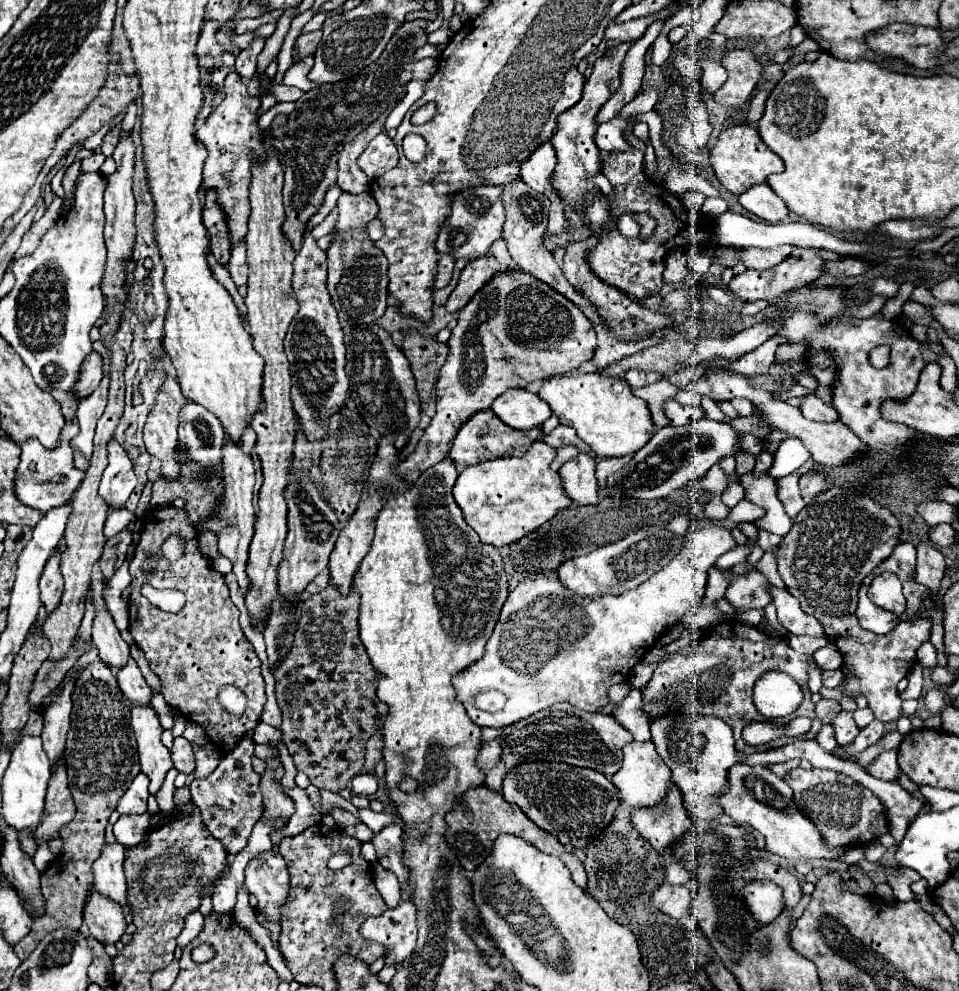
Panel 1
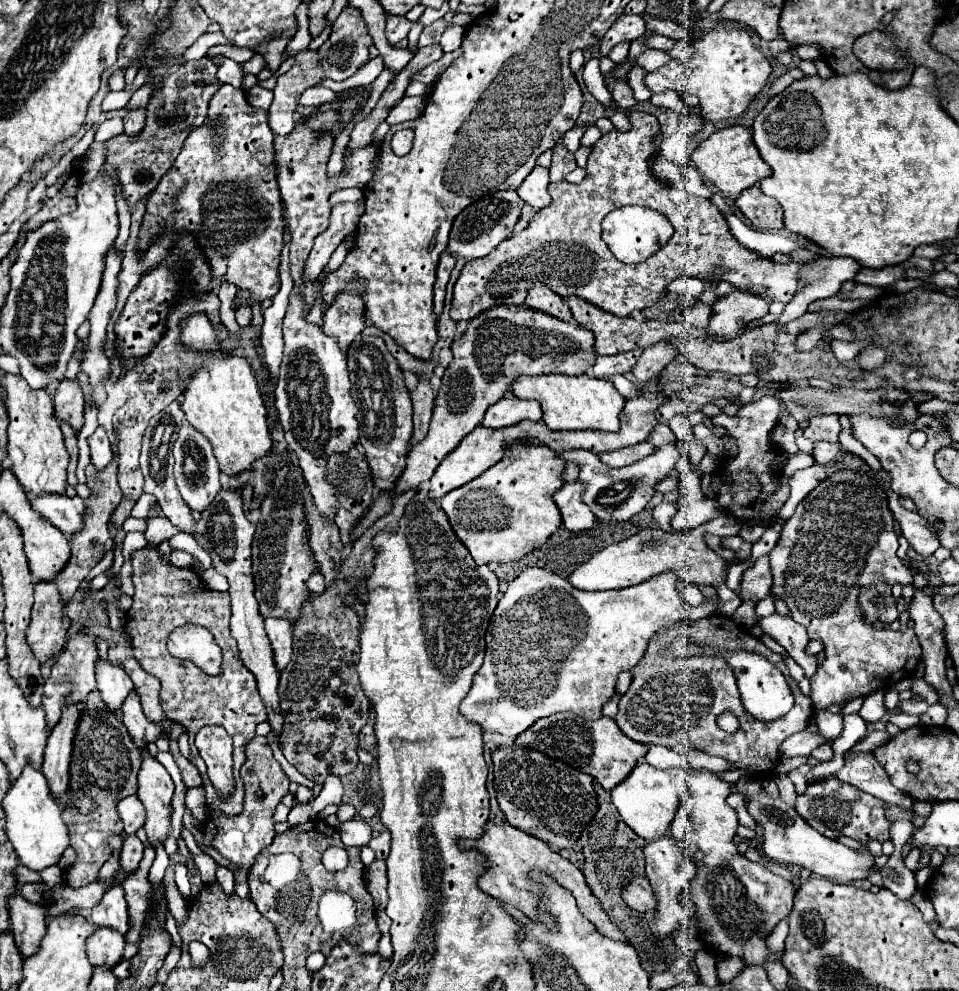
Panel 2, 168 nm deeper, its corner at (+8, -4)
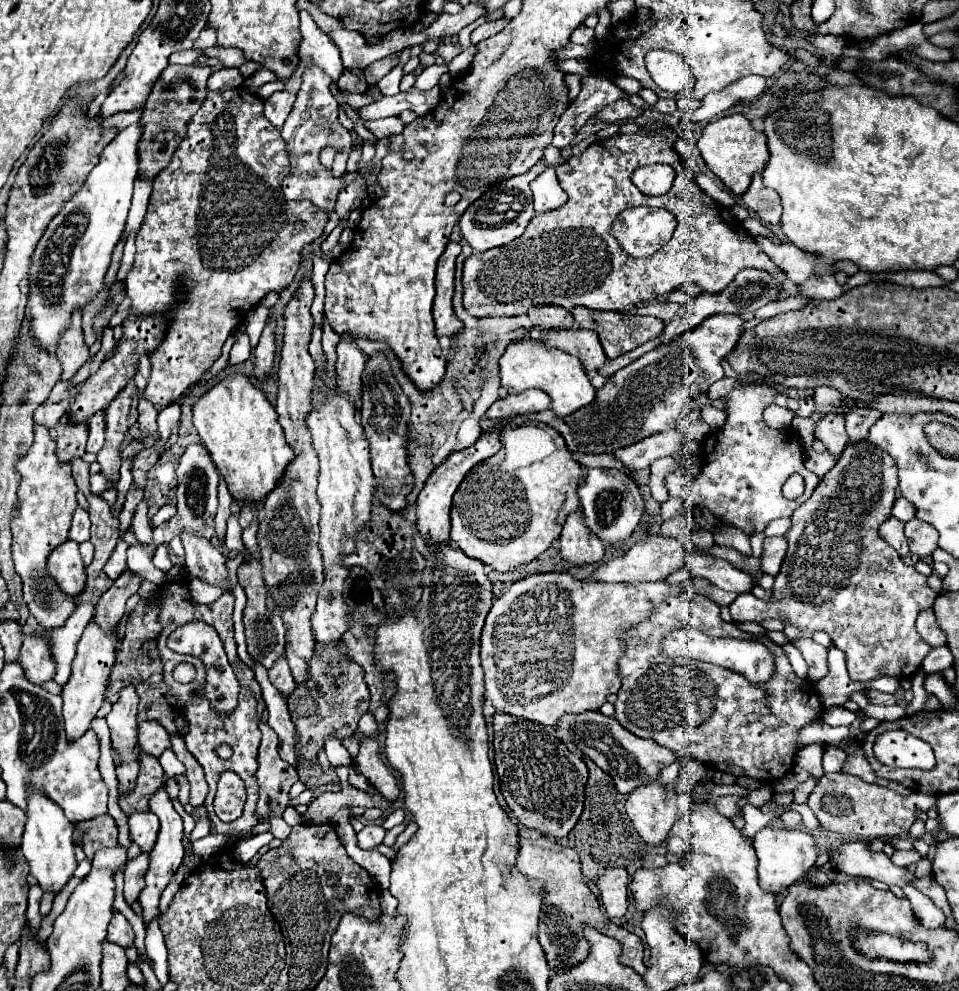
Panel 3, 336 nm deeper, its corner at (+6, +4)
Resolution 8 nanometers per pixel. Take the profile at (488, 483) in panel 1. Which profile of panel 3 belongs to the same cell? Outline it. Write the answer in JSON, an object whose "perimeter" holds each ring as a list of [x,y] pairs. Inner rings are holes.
{"perimeter":[[[507,424],[501,442],[501,450],[471,468],[457,488],[451,506],[451,540],[467,556],[507,572],[531,562],[559,538],[567,514],[579,510],[577,484],[583,470],[553,428],[548,434],[535,424]],[[536,440],[543,443],[537,446],[539,451],[534,451]]]}

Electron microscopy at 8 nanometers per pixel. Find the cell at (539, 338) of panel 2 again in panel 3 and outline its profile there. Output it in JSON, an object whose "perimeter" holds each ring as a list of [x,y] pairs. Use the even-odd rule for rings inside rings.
{"perimeter":[[[535,328],[535,330],[541,334],[543,346],[557,348],[561,352],[577,356],[587,372],[599,370],[607,360],[599,344],[599,336],[593,330],[585,328],[549,328],[549,330]]]}

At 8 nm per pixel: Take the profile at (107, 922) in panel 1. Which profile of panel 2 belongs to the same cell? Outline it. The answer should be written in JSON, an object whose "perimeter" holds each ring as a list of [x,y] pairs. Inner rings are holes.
{"perimeter":[[[97,928],[95,934],[87,940],[87,956],[89,962],[103,964],[105,968],[113,968],[121,962],[125,950],[125,938],[111,928]]]}

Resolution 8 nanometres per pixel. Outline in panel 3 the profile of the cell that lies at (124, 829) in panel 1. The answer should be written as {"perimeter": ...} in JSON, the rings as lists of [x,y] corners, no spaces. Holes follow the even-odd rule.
{"perimeter":[[[141,852],[139,856],[131,858],[125,864],[125,900],[127,900],[127,904],[133,904],[139,898],[139,892],[145,886],[143,876],[147,872],[147,864],[149,864],[147,852]]]}

